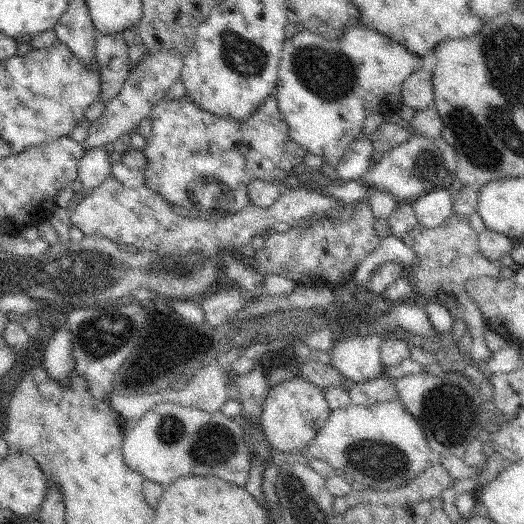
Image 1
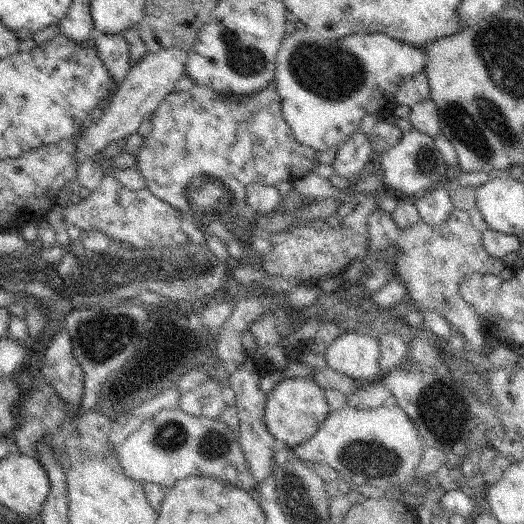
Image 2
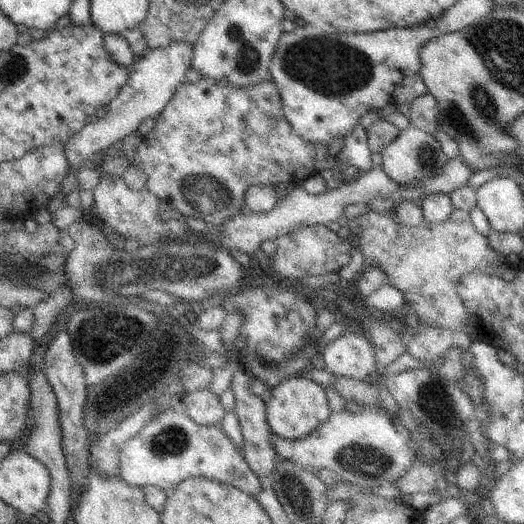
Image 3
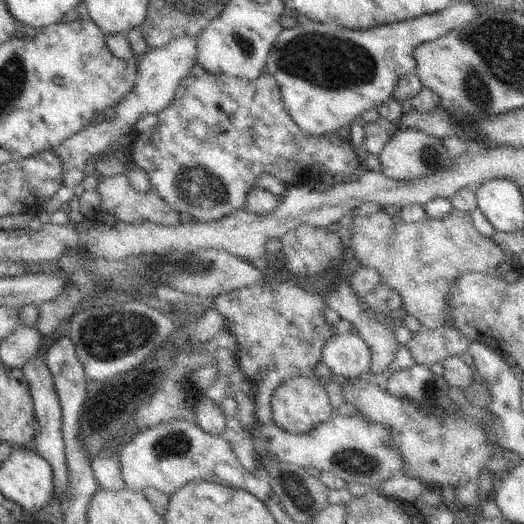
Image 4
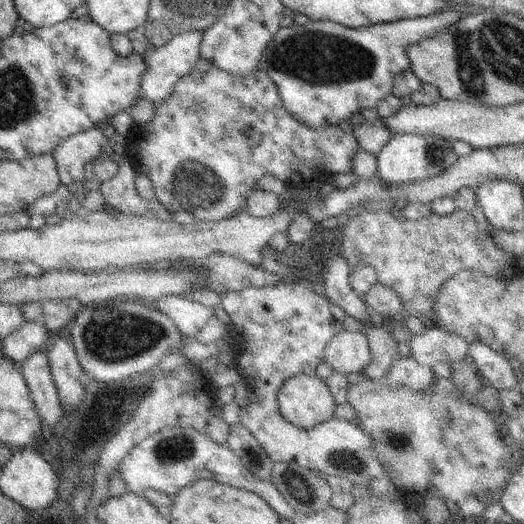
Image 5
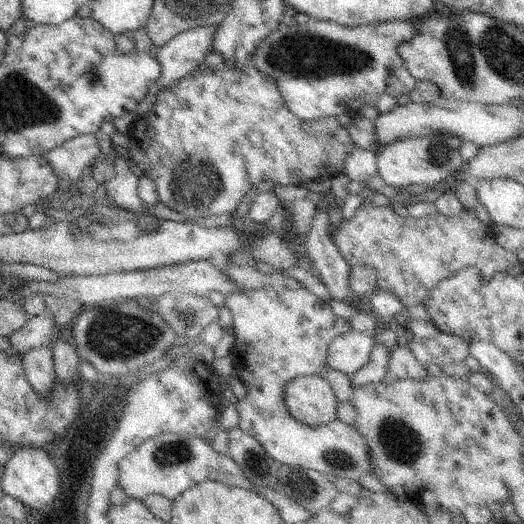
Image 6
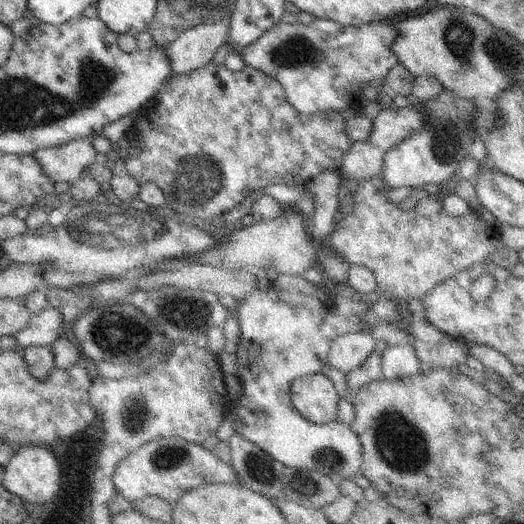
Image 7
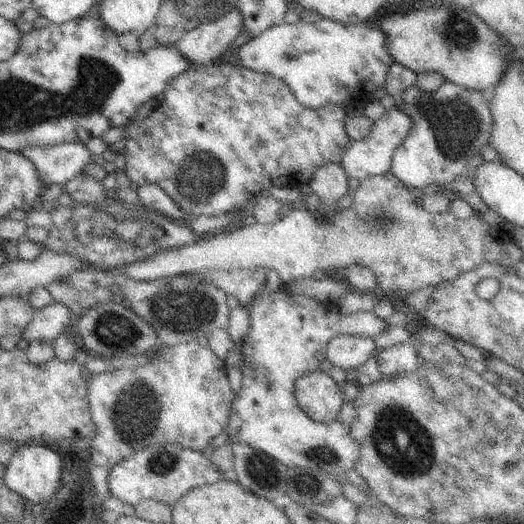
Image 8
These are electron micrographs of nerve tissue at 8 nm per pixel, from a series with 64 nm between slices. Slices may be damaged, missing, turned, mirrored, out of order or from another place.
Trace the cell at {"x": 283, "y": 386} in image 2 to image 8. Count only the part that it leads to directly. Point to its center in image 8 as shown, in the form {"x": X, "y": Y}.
{"x": 316, "y": 394}

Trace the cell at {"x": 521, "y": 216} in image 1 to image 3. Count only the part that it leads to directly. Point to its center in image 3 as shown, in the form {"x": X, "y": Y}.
{"x": 501, "y": 200}

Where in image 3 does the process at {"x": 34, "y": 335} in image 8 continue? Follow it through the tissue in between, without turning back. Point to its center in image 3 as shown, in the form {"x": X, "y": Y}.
{"x": 12, "y": 354}

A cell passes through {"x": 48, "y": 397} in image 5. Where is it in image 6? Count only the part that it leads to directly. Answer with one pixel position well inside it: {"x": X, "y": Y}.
{"x": 39, "y": 365}

